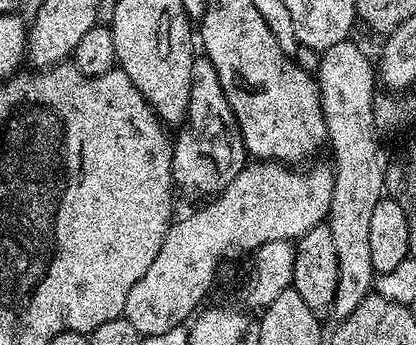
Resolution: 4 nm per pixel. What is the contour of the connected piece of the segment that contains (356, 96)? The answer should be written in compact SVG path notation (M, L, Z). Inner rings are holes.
M347 40L338 44L332 44L332 48L321 51L317 59L316 81L318 93L322 95L322 115L328 135L328 150L334 153L332 169L334 171L334 191L332 192L332 204L328 215L328 225L332 232L332 244L336 244L336 260L338 261L338 283L336 284L336 296L332 307L335 319L347 318L371 293L372 283L376 275L372 268L372 247L368 245L368 227L372 220L372 208L382 201L386 184L387 159L382 159L378 151L378 138L374 126L374 99L376 97L376 70L366 59L366 54L354 43Z

